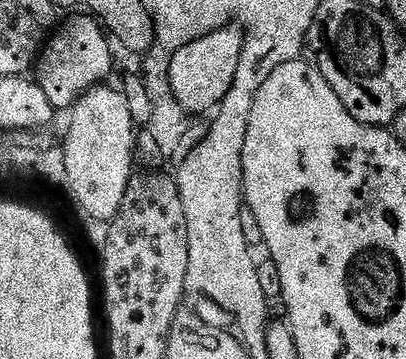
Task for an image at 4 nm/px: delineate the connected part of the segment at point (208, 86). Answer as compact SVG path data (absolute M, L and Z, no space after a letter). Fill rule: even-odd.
M227 26L208 34L204 38L200 38L196 42L192 42L191 45L184 46L171 55L170 85L172 86L172 94L176 98L176 102L180 102L180 106L185 112L191 114L206 114L202 112L207 112L207 114L210 114L217 109L236 78L236 66L240 66L240 54L245 41L246 38L242 35L241 28Z

